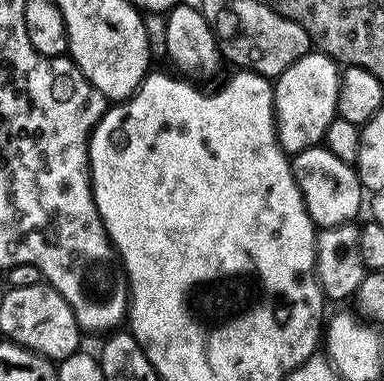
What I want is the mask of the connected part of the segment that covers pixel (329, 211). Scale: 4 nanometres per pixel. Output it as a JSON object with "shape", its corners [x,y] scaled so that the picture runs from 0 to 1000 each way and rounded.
{"shape":[[[844,386],[794,391],[763,404],[766,467],[786,504],[797,551],[820,593],[852,601],[867,591],[896,591],[924,577],[922,567],[948,549],[948,499],[924,436],[875,417],[865,396]]]}

